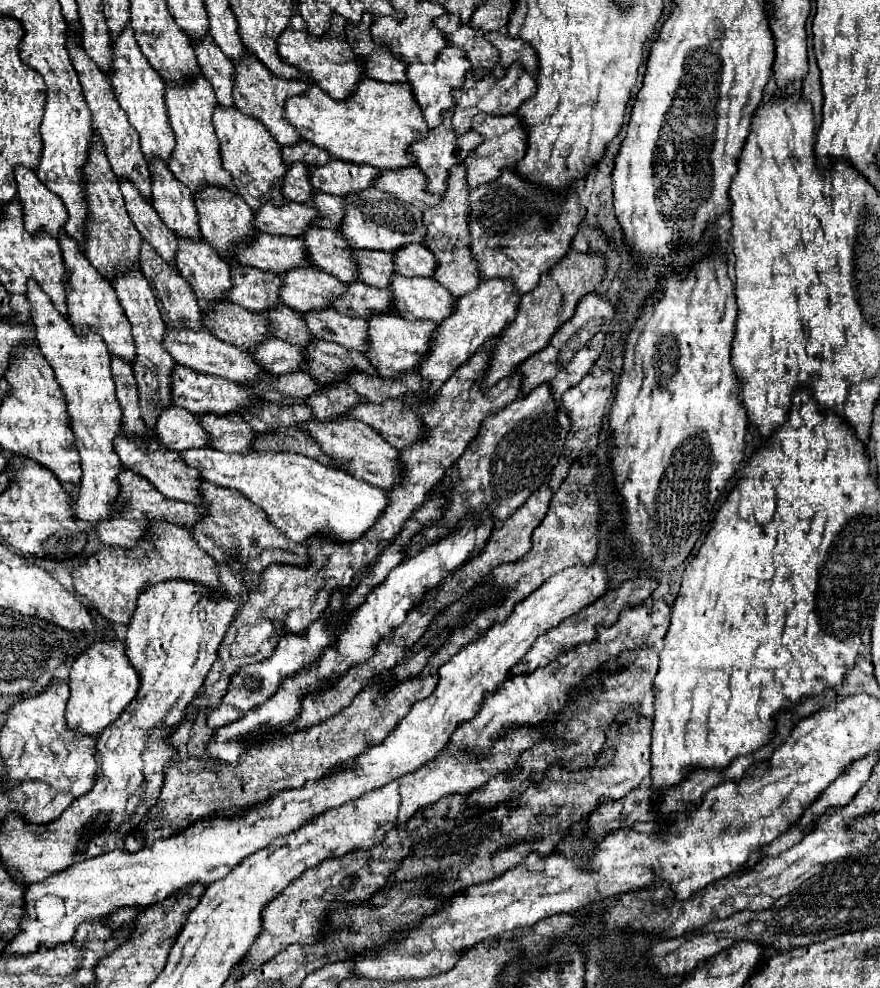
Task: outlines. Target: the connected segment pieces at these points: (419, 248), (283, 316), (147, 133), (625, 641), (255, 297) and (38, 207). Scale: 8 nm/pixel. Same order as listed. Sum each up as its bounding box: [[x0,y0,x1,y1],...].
[[394,244,438,278],[266,306,316,346],[112,26,174,164],[598,598,670,656],[228,266,282,312],[16,166,68,238]]

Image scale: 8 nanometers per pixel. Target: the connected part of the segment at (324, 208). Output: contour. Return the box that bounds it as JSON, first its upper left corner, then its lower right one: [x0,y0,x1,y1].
[312,192,346,230]

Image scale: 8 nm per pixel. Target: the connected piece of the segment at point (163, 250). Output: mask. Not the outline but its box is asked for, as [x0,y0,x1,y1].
[120,180,178,268]

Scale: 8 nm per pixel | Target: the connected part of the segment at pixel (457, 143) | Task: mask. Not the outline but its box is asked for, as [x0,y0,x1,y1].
[410,118,482,194]

